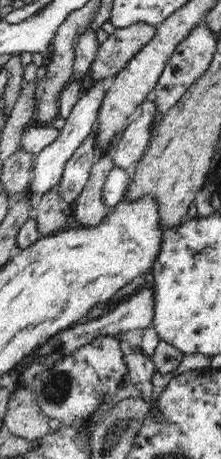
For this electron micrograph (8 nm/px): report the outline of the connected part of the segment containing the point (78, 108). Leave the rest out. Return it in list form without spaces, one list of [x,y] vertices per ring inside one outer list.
[[[110,80],[96,81],[91,86],[84,87],[79,100],[71,110],[71,113],[64,119],[63,127],[59,132],[59,136],[43,148],[35,158],[35,164],[32,171],[32,182],[28,186],[30,196],[33,194],[35,200],[38,196],[43,195],[46,191],[54,189],[60,183],[65,164],[70,160],[74,151],[86,140],[86,137],[96,128],[98,112],[105,96],[106,87]]]

